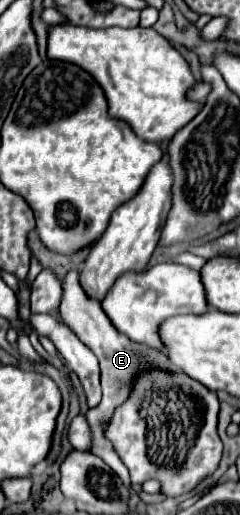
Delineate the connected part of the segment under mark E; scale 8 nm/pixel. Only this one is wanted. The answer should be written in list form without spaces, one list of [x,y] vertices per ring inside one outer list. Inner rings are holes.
[[[69,272],[67,278],[65,278],[65,284],[63,284],[63,298],[61,298],[61,306],[59,306],[59,312],[61,312],[61,320],[65,326],[69,326],[75,336],[99,358],[99,366],[101,366],[101,390],[103,390],[103,400],[97,408],[91,408],[85,418],[87,418],[87,424],[89,424],[89,430],[91,430],[91,452],[99,458],[103,458],[109,468],[113,468],[117,472],[117,476],[127,484],[127,488],[131,486],[129,482],[129,472],[125,468],[125,464],[121,462],[121,458],[115,454],[115,450],[109,450],[109,440],[103,438],[103,432],[105,432],[105,422],[111,420],[111,414],[127,402],[127,398],[131,396],[131,388],[133,388],[133,382],[135,378],[141,374],[141,372],[149,372],[149,370],[163,370],[163,372],[169,372],[169,374],[175,374],[175,366],[169,362],[167,356],[163,356],[157,348],[151,348],[147,344],[139,344],[139,342],[133,342],[129,340],[127,336],[123,336],[121,332],[115,330],[115,326],[111,324],[111,320],[107,318],[107,314],[103,312],[101,304],[97,300],[91,300],[85,290],[81,288],[79,284],[79,274],[77,272]]]

